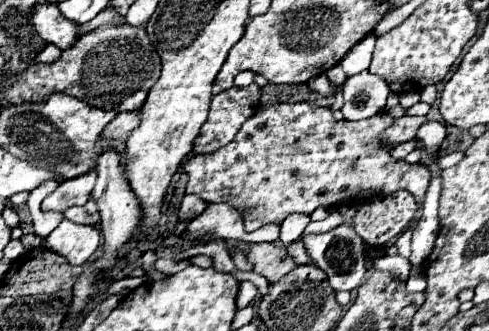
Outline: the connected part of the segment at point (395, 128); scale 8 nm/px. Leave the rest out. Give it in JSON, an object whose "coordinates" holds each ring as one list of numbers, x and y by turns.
{"coordinates":[[401,116,393,122,393,126,389,126,385,130,385,134,381,134,381,140,389,146,397,146,401,142,407,142,411,138,415,138,415,132,419,130,419,126,423,126,429,118,427,116]]}

